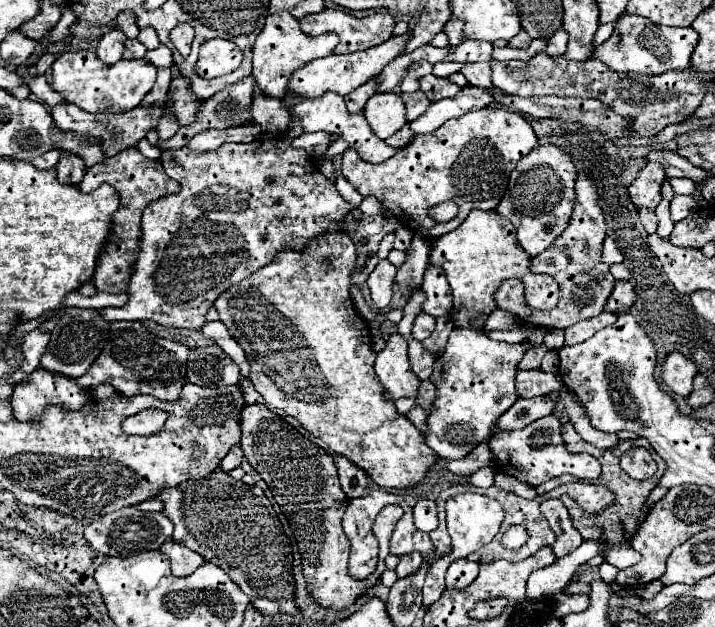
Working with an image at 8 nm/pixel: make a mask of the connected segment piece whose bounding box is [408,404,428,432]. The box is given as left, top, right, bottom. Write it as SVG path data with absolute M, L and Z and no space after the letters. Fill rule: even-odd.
M416 404L416 408L412 408L412 410L410 410L408 420L410 420L416 428L420 428L422 432L426 432L426 430L428 430L428 424L426 424L426 414L424 414L424 410L422 410L418 404Z

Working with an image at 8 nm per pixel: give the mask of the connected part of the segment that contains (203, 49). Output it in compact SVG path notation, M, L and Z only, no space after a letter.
M212 38L200 46L200 58L196 68L202 78L214 78L236 70L240 62L242 62L242 50L234 46L234 42Z

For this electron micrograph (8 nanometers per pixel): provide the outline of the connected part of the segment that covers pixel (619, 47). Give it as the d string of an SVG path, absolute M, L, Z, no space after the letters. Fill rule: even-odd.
M620 16L616 22L616 28L612 36L602 42L596 52L598 60L604 62L614 72L636 72L636 74L648 74L658 76L672 70L690 70L690 56L696 48L698 34L692 28L670 28L670 26L658 26L642 16Z

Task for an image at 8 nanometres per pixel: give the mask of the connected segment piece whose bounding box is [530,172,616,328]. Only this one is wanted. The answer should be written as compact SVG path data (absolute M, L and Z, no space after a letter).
M580 172L576 178L576 206L574 206L568 230L564 230L548 250L544 250L536 258L532 258L530 270L540 272L540 274L550 274L560 284L560 300L554 310L550 310L550 312L530 310L532 322L536 326L568 328L582 320L582 310L588 304L596 304L596 314L600 314L604 310L606 300L612 292L612 286L616 282L608 270L610 266L600 262L604 234L606 234L606 224L604 224L602 210L598 206L596 188L586 178L586 174Z

